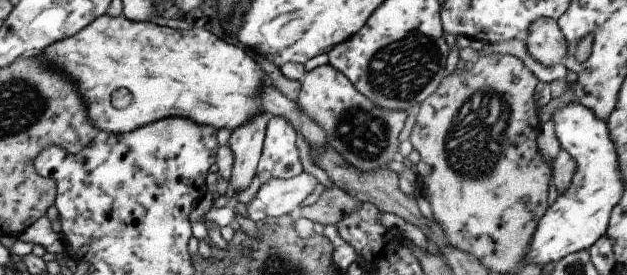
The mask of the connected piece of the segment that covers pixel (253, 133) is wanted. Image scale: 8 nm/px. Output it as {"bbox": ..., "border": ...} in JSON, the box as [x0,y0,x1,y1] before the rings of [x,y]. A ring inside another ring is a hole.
{"bbox":[228,111,270,193],"border":[[[259,111],[256,115],[252,116],[252,119],[248,120],[248,123],[240,124],[230,132],[228,145],[233,155],[233,166],[228,184],[234,186],[234,193],[236,190],[240,190],[241,192],[247,188],[249,182],[251,182],[251,178],[256,174],[256,166],[260,157],[264,132],[269,117],[270,115],[265,111]]]}

